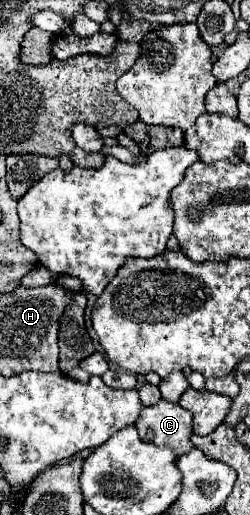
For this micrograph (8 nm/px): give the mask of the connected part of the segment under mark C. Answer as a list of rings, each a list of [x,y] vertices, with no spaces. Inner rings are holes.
[[[160,400],[158,404],[144,408],[136,428],[142,440],[172,448],[176,458],[194,448],[190,442],[192,416],[180,404]]]

